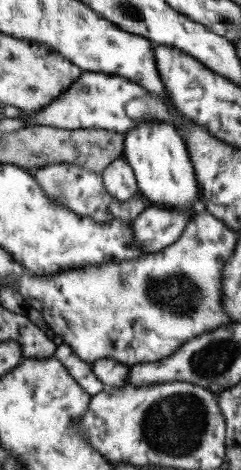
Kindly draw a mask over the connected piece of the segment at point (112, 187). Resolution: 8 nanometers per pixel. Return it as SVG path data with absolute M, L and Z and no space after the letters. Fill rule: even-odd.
M122 158L109 163L101 176L104 189L116 200L125 202L138 195L132 168Z

